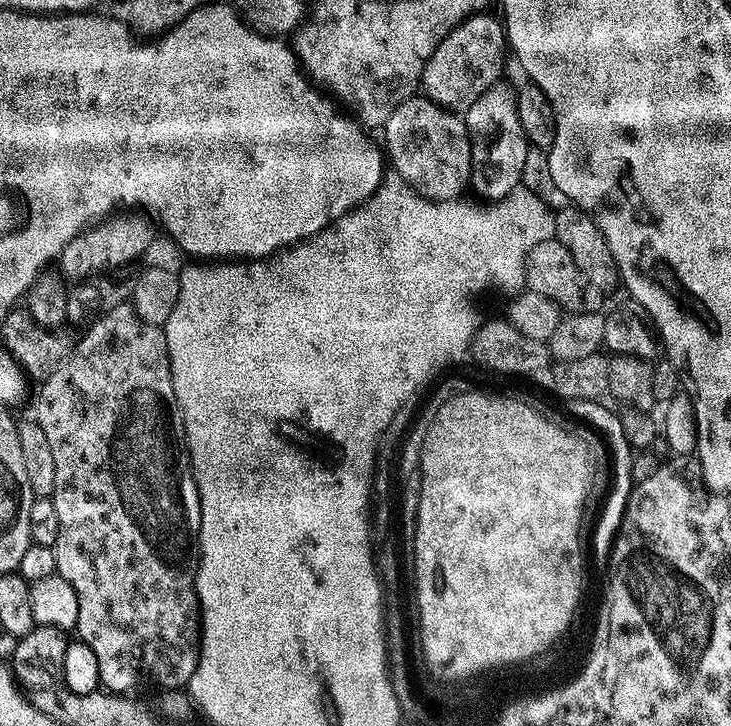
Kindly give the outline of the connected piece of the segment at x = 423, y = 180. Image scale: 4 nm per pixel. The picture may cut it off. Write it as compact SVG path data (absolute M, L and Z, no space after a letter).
M417 94L390 114L382 135L387 159L392 159L391 171L397 172L417 194L434 201L458 200L465 195L464 187L469 187L474 176L474 140L469 125L457 113Z

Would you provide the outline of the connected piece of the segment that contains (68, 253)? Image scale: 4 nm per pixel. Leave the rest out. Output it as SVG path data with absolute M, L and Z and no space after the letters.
M109 215L103 222L96 222L86 227L83 232L77 233L60 252L58 265L60 264L61 270L59 269L59 271L69 281L79 282L95 277L107 270L123 269L129 265L126 263L138 259L151 246L153 224L151 219L148 221L143 220L140 216L118 215Z

